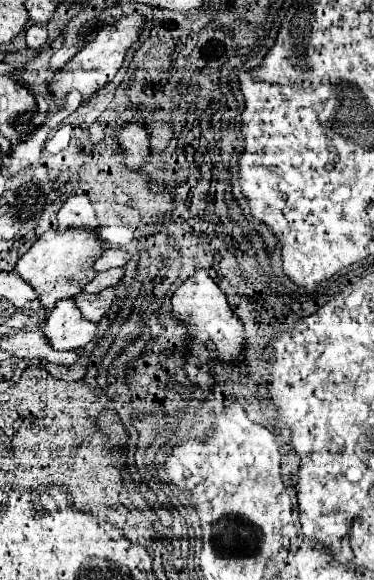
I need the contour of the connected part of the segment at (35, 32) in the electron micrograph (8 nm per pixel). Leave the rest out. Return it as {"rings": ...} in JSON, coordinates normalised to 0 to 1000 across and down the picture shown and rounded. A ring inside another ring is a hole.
{"rings":[[[83,43],[67,53],[67,67],[83,84],[104,84],[126,71],[126,50],[115,43]]]}

